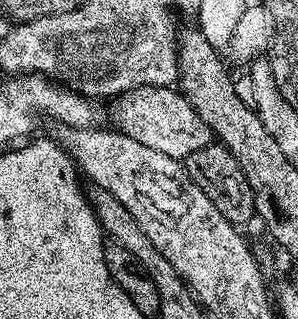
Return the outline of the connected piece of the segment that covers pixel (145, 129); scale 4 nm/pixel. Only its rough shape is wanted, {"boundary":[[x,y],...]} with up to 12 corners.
{"boundary":[[140,86],[116,129],[184,160],[214,141],[180,89]]}

